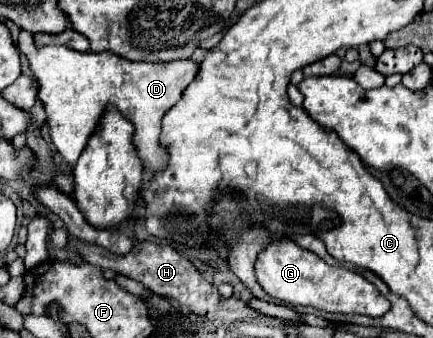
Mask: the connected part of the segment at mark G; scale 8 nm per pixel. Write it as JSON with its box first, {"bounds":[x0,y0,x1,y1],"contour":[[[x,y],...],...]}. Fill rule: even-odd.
{"bounds":[256,240,390,316],"contour":[[[290,240],[274,242],[258,254],[256,276],[260,286],[272,298],[294,306],[310,306],[320,312],[366,314],[366,316],[382,316],[390,308],[390,302],[366,278],[362,278],[354,270],[330,266],[322,262],[314,252],[302,250]]]}

